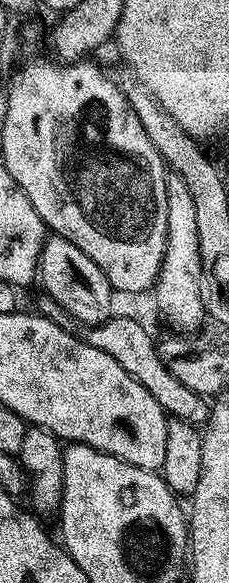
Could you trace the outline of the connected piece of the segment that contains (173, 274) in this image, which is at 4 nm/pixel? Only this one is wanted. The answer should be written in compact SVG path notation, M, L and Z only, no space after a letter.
M168 173L165 180L165 204L167 205L167 243L165 256L159 269L159 280L153 287L155 306L163 313L175 332L195 330L205 322L201 302L201 252L197 244L197 211L189 184L181 176Z

